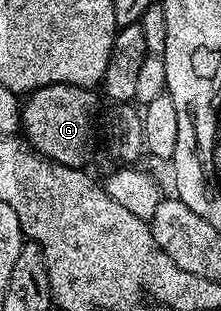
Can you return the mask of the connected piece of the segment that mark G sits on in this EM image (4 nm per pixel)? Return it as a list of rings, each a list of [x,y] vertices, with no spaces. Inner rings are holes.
[[[56,83],[30,92],[21,112],[22,132],[34,151],[65,167],[86,166],[93,151],[97,99],[90,88]]]

